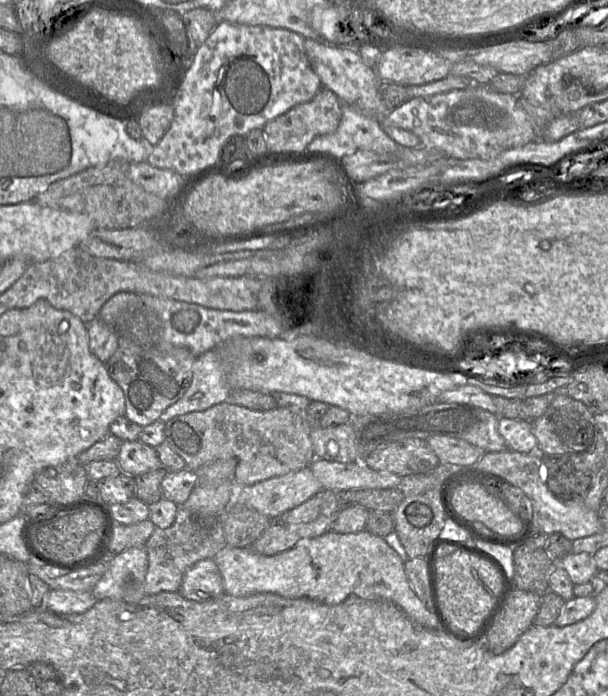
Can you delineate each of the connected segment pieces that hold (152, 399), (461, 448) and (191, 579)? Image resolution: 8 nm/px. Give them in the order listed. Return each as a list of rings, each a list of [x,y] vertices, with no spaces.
[[[124,337],[118,338],[117,349],[105,364],[110,377],[123,390],[124,415],[141,427],[158,421],[164,410],[179,400],[189,388],[195,359],[187,348],[144,350]]]
[[[432,436],[427,443],[442,463],[472,467],[485,453],[482,448],[463,439],[449,436]]]
[[[203,559],[191,566],[183,576],[179,592],[186,599],[197,602],[225,594],[223,578],[214,559]]]

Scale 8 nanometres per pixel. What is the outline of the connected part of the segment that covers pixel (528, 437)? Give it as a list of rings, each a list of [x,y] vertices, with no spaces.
[[[499,417],[498,431],[505,439],[508,449],[522,453],[535,452],[537,449],[537,439],[528,419]]]

